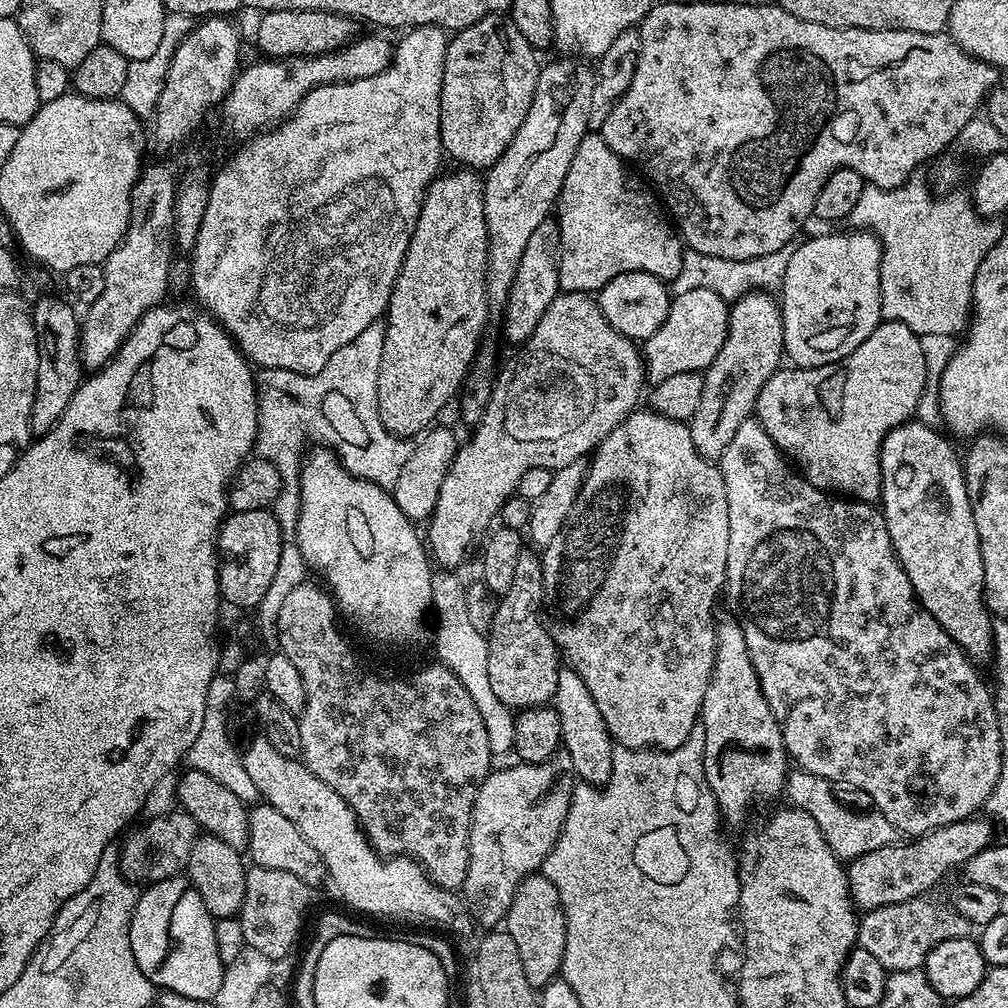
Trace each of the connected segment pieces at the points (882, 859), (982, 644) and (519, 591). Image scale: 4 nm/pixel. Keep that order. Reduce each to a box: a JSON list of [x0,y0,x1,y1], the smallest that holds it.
[[846,819,993,910],[879,418,994,661],[486,551,562,710]]

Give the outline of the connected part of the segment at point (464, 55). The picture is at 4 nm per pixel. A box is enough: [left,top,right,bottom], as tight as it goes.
[440,15,541,170]

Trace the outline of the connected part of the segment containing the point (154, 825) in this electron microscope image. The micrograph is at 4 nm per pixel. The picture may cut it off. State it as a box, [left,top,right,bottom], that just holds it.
[118,810,198,886]

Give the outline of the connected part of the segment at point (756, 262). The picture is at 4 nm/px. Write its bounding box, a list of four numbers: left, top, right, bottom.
[670,244,796,302]

